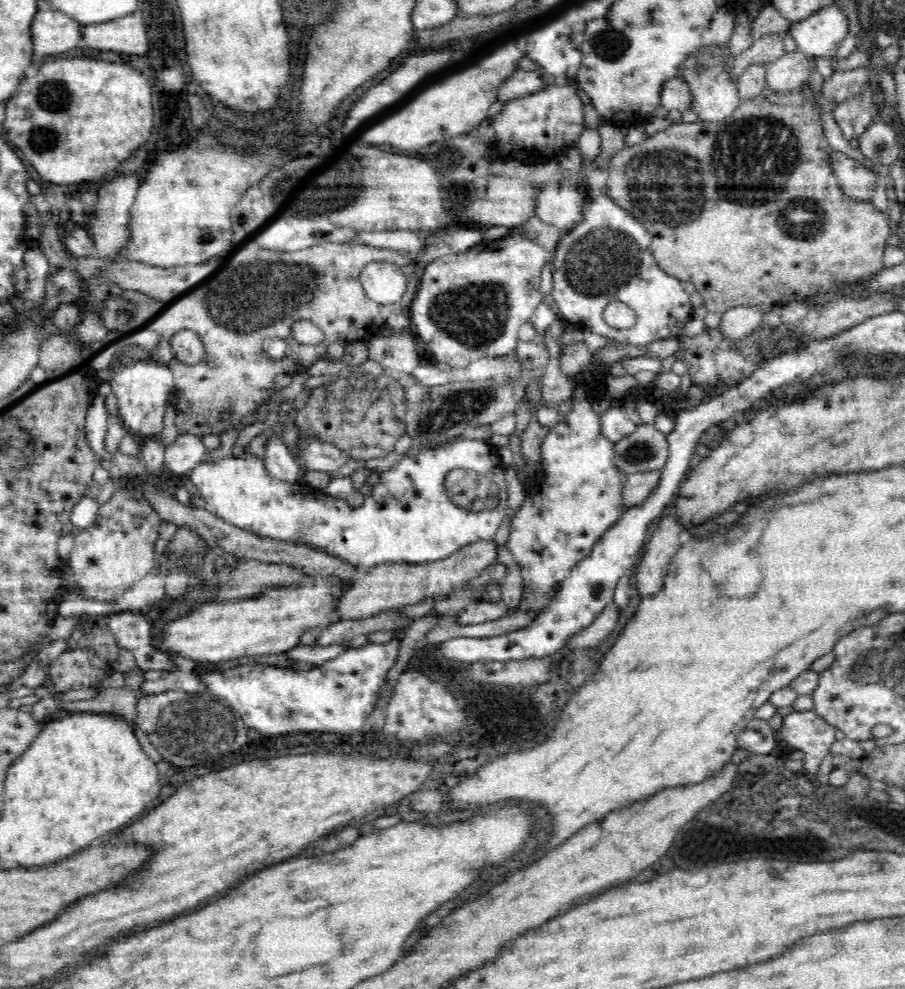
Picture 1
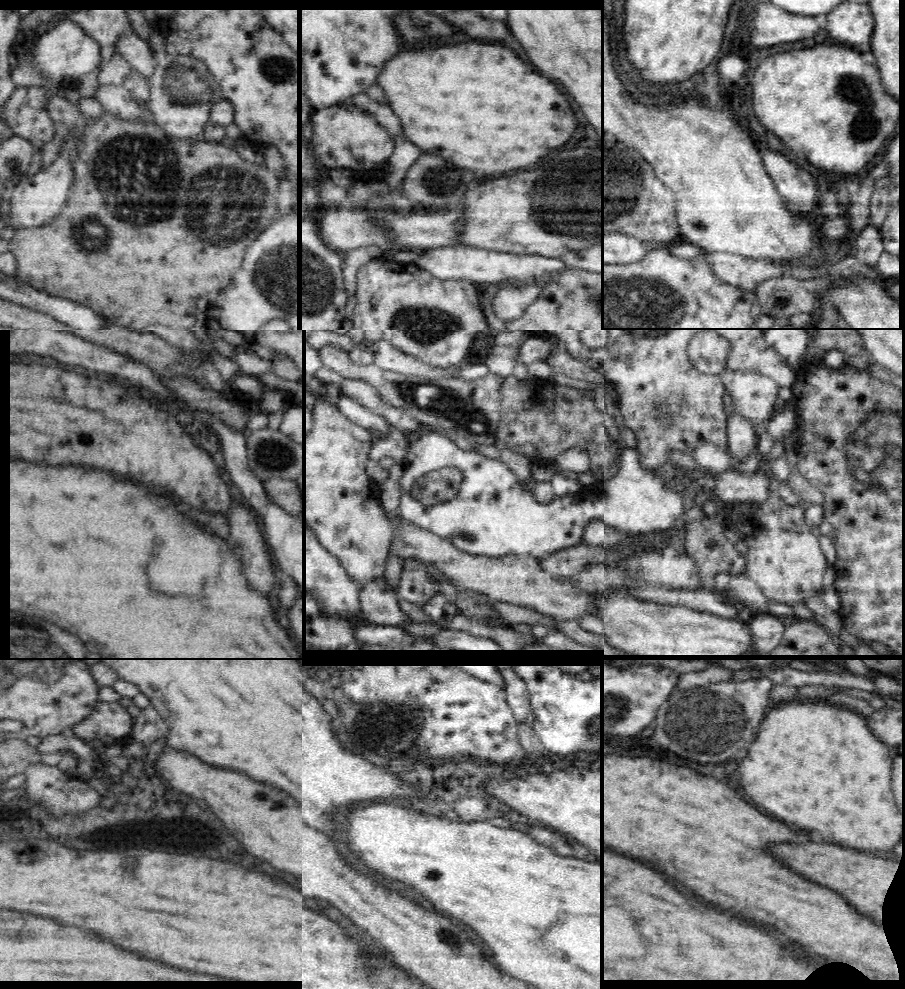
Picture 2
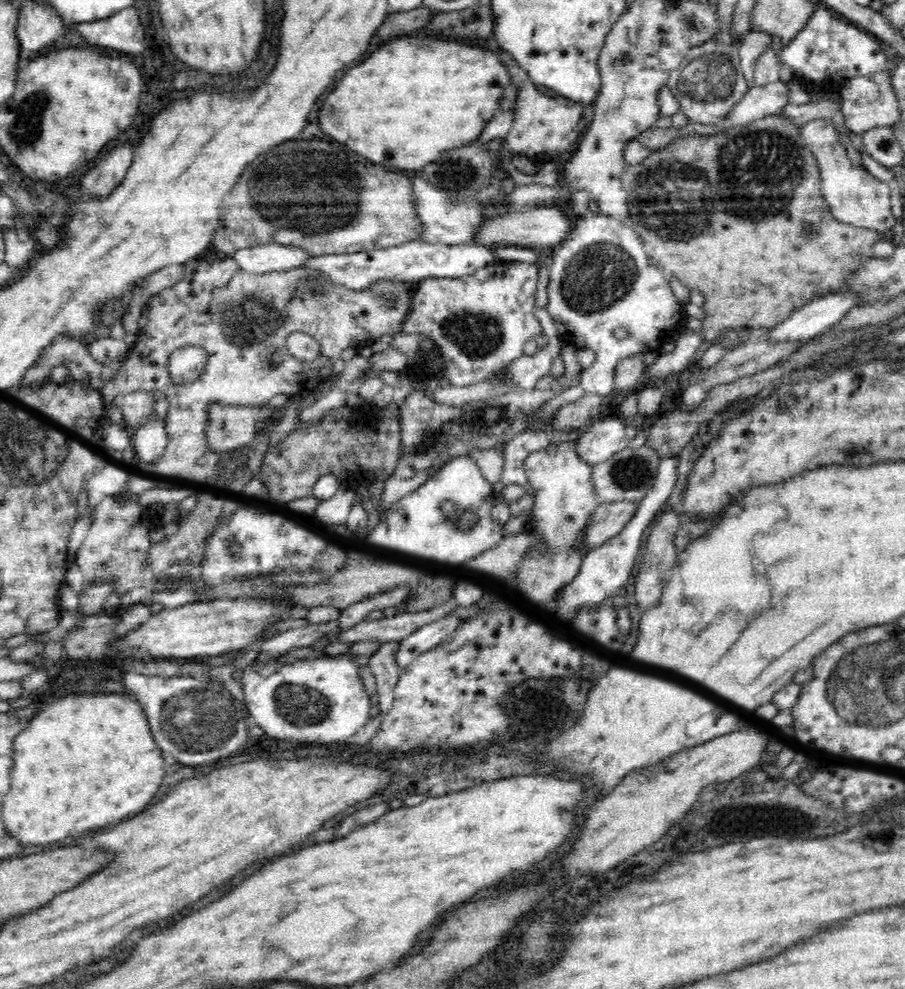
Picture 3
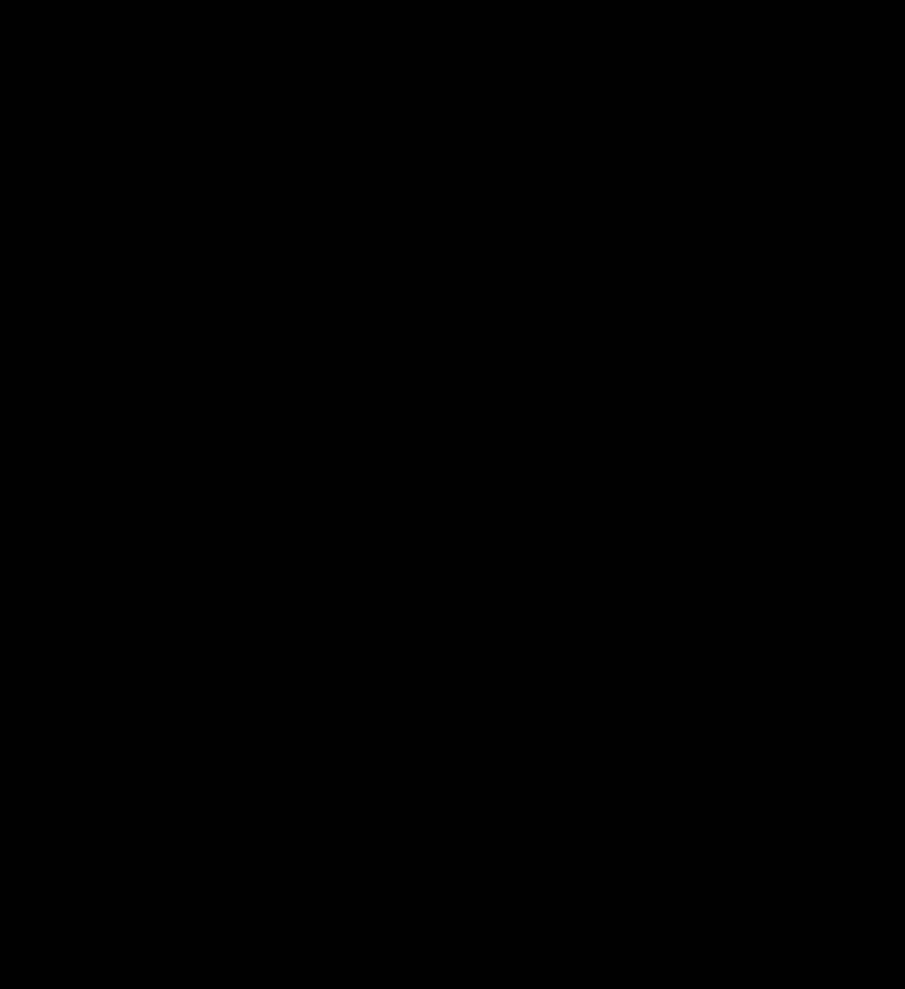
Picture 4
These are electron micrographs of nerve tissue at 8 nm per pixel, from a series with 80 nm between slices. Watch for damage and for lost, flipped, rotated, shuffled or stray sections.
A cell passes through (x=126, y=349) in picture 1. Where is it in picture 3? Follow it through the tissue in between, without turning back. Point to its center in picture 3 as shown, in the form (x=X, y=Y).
(x=138, y=408)

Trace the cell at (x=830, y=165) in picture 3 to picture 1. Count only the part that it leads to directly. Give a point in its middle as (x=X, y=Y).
(x=859, y=182)

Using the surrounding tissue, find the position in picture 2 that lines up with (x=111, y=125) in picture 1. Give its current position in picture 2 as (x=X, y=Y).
(x=790, y=119)

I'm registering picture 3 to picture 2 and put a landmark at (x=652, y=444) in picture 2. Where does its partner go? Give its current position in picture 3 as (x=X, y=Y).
(x=242, y=464)

